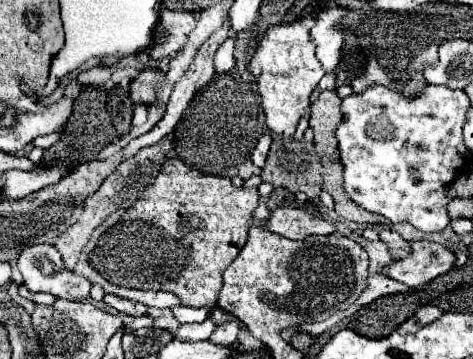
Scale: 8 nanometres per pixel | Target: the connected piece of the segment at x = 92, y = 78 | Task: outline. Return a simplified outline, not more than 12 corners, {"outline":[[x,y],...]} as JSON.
{"outline":[[108,67],[82,71],[78,83],[104,85],[112,75]]}

